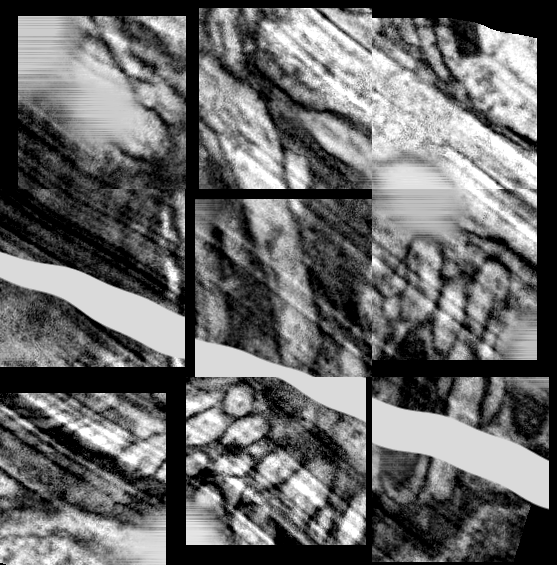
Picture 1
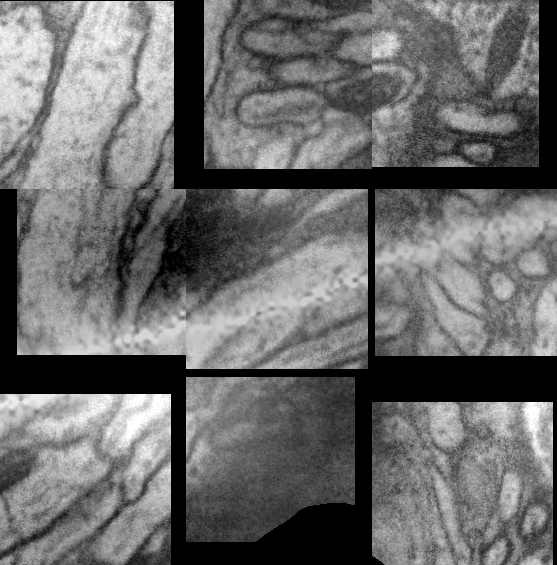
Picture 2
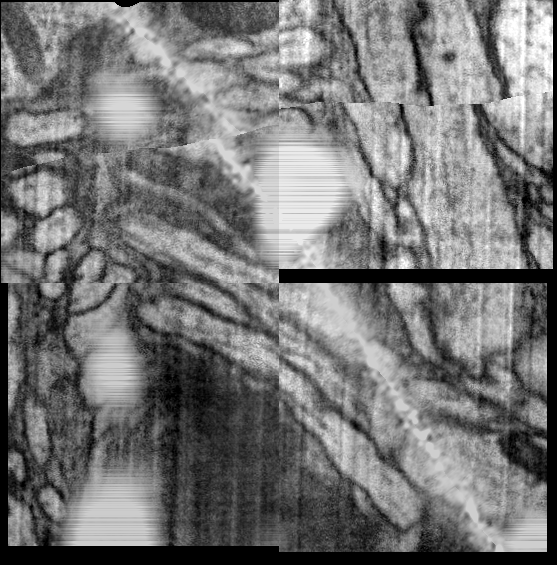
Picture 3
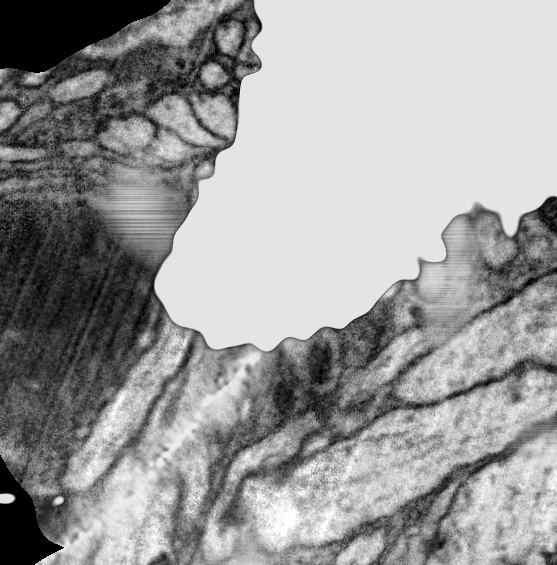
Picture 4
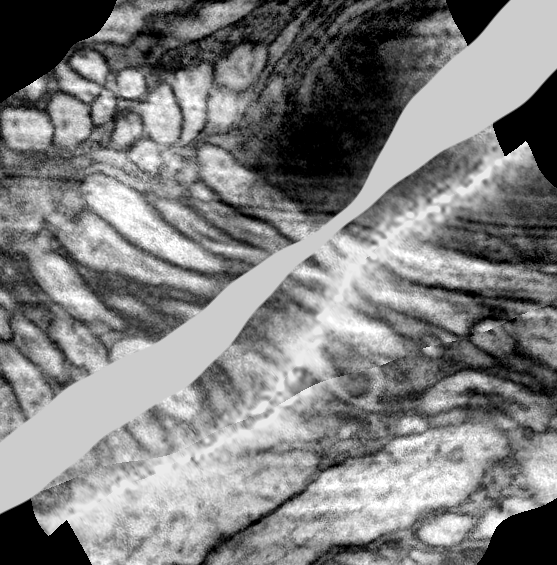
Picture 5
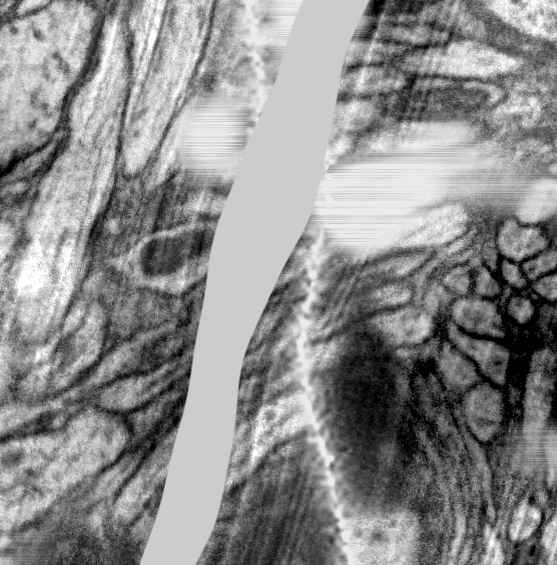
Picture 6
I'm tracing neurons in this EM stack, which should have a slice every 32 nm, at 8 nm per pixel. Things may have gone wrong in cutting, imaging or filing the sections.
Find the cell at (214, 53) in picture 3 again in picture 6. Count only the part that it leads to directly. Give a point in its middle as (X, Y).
(423, 35)

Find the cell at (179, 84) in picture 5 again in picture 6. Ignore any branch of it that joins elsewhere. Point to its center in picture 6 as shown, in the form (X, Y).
(491, 356)

